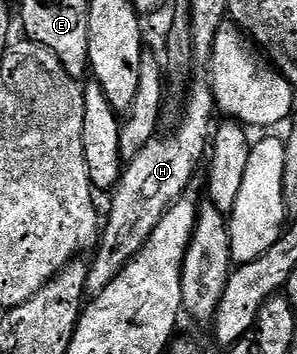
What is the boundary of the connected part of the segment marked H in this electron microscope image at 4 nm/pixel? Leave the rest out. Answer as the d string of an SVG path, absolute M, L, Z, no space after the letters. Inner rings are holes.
M191 83L188 88L188 95L185 97L186 113L182 116L182 121L178 124L178 129L174 132L171 140L162 140L163 138L155 138L151 140L150 145L144 150L140 150L140 154L136 154L136 158L129 161L125 165L121 180L118 181L118 187L113 189L114 205L110 208L110 217L105 217L104 227L100 232L100 243L93 253L94 260L90 264L90 273L88 274L88 282L86 283L87 293L99 294L112 283L115 278L126 269L126 264L131 260L140 249L146 245L148 238L165 214L187 188L191 187L194 171L198 168L198 163L203 160L208 152L208 145L212 140L212 123L210 119L216 116L216 105L214 103L214 90L209 83L202 84Z

